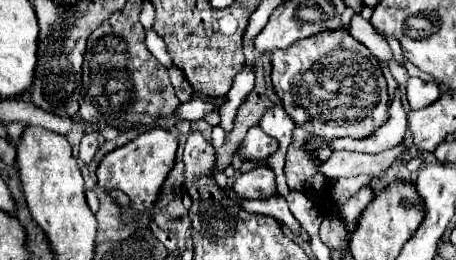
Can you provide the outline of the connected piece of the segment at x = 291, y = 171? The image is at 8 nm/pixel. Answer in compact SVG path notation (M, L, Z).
M302 128L294 130L292 144L286 152L286 166L284 166L284 174L290 190L302 190L304 182L314 174L318 174L320 162L312 160L312 150L302 148L302 144L308 140L310 140L308 132L304 132Z

